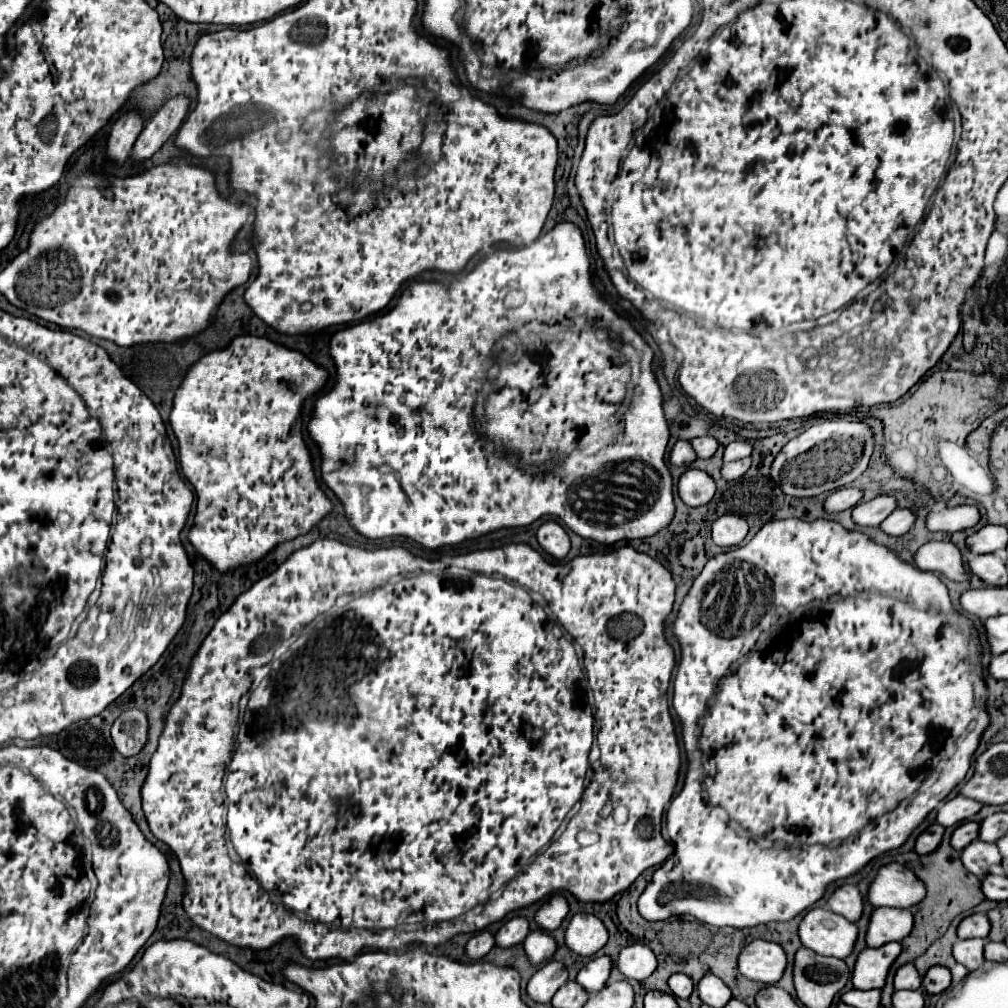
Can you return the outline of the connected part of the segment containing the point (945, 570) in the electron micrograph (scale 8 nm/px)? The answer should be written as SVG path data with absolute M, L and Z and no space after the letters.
M929 541L915 553L915 565L923 571L941 573L951 581L969 581L969 567L951 541Z

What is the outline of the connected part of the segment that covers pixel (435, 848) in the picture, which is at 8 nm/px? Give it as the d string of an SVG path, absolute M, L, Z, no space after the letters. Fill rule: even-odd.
M319 539L319 541L315 541L315 543L311 543L311 545L309 545L309 547L303 547L303 549L299 549L299 551L295 551L295 553L293 553L293 555L291 555L291 557L289 557L289 559L287 559L287 561L285 561L285 563L283 563L283 565L279 565L279 569L277 569L277 571L273 571L273 573L271 573L271 575L267 575L267 577L263 577L263 579L259 579L259 581L257 581L257 583L255 583L255 585L253 585L253 587L251 587L251 589L249 589L249 591L245 591L245 593L241 593L241 595L239 595L239 597L237 597L237 599L235 599L235 603L233 603L233 605L231 605L231 609L229 609L229 611L225 611L225 613L223 613L223 615L221 615L221 617L219 617L219 619L217 619L217 623L215 623L215 627L213 627L213 629L211 629L211 633L209 633L209 635L207 635L207 639L205 639L205 641L203 641L203 645L201 645L201 647L199 647L199 651L197 651L197 655L195 655L195 659L193 659L193 663L191 663L191 669L189 669L189 675L187 675L187 679L185 679L185 685L183 685L183 693L181 693L181 697L179 697L179 701L177 701L177 703L175 703L175 705L173 705L173 707L171 707L171 711L169 711L169 715L167 715L167 719L165 719L165 727L163 727L163 735L161 735L161 737L159 737L159 747L157 747L157 751L155 751L155 755L153 755L153 759L151 759L151 767L149 767L149 775L147 775L147 779L145 779L145 785L143 785L143 789L141 789L141 797L143 797L143 811L145 811L145 817L147 817L147 823L149 823L149 827L151 827L151 833L153 833L153 835L155 835L155 837L157 837L157 839L161 839L161 841L163 841L163 843L167 843L167 845L169 845L169 847L171 847L171 851L173 851L173 853L175 853L175 855L177 855L177 859L179 859L179 863L181 863L181 871L183 871L183 877L185 877L185 881L187 881L187 895L185 895L185 899L183 899L183 907L185 907L185 911L187 911L187 915L189 915L189 917L191 917L191 919L193 919L193 921L195 921L195 923L197 923L197 925L199 925L199 927L201 927L201 929L205 929L205 931L209 931L209 933L211 933L211 935L215 935L215 937L219 937L219 939L223 939L223 941L227 941L227 943L231 943L231 945L237 945L237 947L251 947L251 949L269 949L269 947L271 947L271 945L275 945L275 943L277 943L277 941L281 941L281 939L283 939L283 937L289 937L289 935L291 935L291 937L297 937L297 941L299 941L299 947L301 947L301 951L303 951L303 955L305 955L305 957L307 957L307 959L331 959L331 957L337 957L337 959L343 959L343 961L353 961L353 957L355 957L355 955L357 955L357 953L359 953L359 951L361 951L361 949L363 949L363 947L371 947L371 949L387 949L387 951L401 951L401 949L403 949L403 947L407 947L407 945L411 945L411 943L421 943L421 945L423 945L423 947L427 947L427 949L431 949L431 947L433 947L433 945L439 945L439 943L443 943L443 941L447 941L447 939L451 939L451 937L453 937L453 935L457 935L457 933L467 933L467 931L481 931L481 929L485 929L485 927L487 927L487 925L491 925L491 923L493 923L493 922L496 922L496 921L499 921L499 919L501 919L501 917L505 917L505 915L507 915L507 913L509 913L509 911L515 911L515 909L521 909L521 907L527 907L527 905L531 905L531 903L535 903L535 901L539 901L539 899L543 899L543 897L547 897L547 895L551 895L551 893L555 893L555 891L569 891L569 893L571 893L571 895L575 895L575 897L577 897L577 899L579 899L579 901L597 901L597 903L603 903L603 901L607 901L607 899L611 899L611 897L613 897L613 895L615 895L615 893L619 893L619 891L625 891L625 889L627 889L627 887L629 887L629 885L631 885L631 883L633 883L633 881L635 881L635 879L637 879L637 877L639 877L639 875L641 875L641 873L643 873L643 871L645 871L645 869L647 869L647 867L653 867L653 865L659 865L659 863L663 863L663 861L665 861L665 859L667 859L667 857L669 857L669 851L667 851L667 841L665 841L665 839L663 839L663 837L661 837L661 815L663 815L663 809L665 809L665 805L667 805L667 803L669 803L669 801L671 801L671 797L673 797L673 791L675 791L675 785L677 785L677 773L679 773L679 765L681 765L681 755L679 755L679 745L677 745L677 737L675 737L675 725L673 725L673 719L671 719L671 715L669 715L669 707L667 707L667 687L669 687L669 679L671 679L671 671L673 671L673 667L675 667L675 655L673 655L673 649L671 649L671 647L669 647L669 645L667 645L667 641L665 641L665 635L663 635L663 629L665 629L665 621L667 621L667 617L669 617L669 613L671 613L671 609L673 609L673 601L675 601L675 583L673 583L673 579L671 579L671 573L669 573L669 571L667 571L667 569L665 569L665 567L663 567L663 565L661 565L661 563L657 563L657 561L655 561L655 559L651 559L651 557L649 557L649 555L645 555L645 553L639 553L639 551L635 551L635 549L631 549L631 547L621 547L621 549L615 549L615 551L611 551L611 553L605 553L605 555L579 555L579 557L575 557L575 559L573 559L573 561L571 561L571 563L565 563L565 565L561 565L561 563L557 563L557 565L553 565L553 563L547 563L547 561L545 561L545 559L543 559L543 557L541 557L541 555L539 555L539 553L537 553L537 551L535 551L535 549L533 549L533 547L529 547L529 545L523 545L523 543L519 543L519 545L515 545L515 543L511 543L511 545L503 545L503 547L497 547L497 549L483 549L483 551L473 551L473 552L469 552L469 553L465 553L465 554L461 554L461 555L458 555L458 556L457 556L457 557L441 557L441 559L439 559L439 561L423 561L423 559L421 559L421 557L413 557L413 555L411 555L411 553L409 553L409 551L407 551L407 549L403 549L403 547L391 547L391 549L374 549L374 550L368 550L368 549L364 549L364 548L361 548L361 547L351 547L351 545L345 545L345 543L339 543L339 541L333 541L333 539ZM449 567L461 567L461 569L469 569L469 571L475 571L475 573L473 573L473 575L465 575L465 577L461 577L461 575L455 575L455 573L449 573L449 571L445 571L445 569L449 569ZM479 573L491 573L491 575L501 575L501 577L507 577L507 579L509 579L509 581L507 581L507 579L493 579L493 577L487 577L487 575L479 575ZM527 591L537 591L537 593L539 593L539 595L543 595L543 599L545 599L545 601L547 601L547 603L549 603L549 609L551 609L551 611L553 611L553 613L555 613L555 615L551 615L551 617L549 617L549 615L547 615L547 613L545 613L545 609L543 609L543 607L539 607L539 605L537 605L537 603L533 603L533 599L531 599L531 595L529 595L529 593L527 593ZM247 633L251 633L251 655L247 655ZM576 642L577 642L577 643L579 643L579 645L581 645L581 649L583 649L583 666L582 666L582 664L581 664L581 660L580 660L580 659L577 659L577 655L575 655L575 647L574 647L574 644L575 644L575 643L576 643ZM286 653L287 653L287 655L285 655L285 663L281 663L281 665L279 665L279 669L273 669L273 673L271 673L271 677L269 677L269 679L271 679L271 699L269 699L269 705L267 705L267 707L263 707L263 709L259 709L259 711L251 711L251 697L249 697L249 705L247 705L247 711L245 711L245 719L243 719L243 723L241 723L241 725L239 725L239 733L237 733L237 737L235 737L235 725L237 725L237 717L239 717L239 699L241 699L241 697L243 697L243 695L245 695L245 693L247 693L247 691L249 691L249 689L247 689L247 687L251 687L251 677L249 677L249 669L255 669L255 667L263 667L263 665L267 665L267 663L269 663L269 661L271 661L271 659L272 659L272 661L273 661L273 660L275 660L275 659L279 659L279 658L280 658L280 657L281 657L281 656L283 656L283 655L284 655L284 654L286 654ZM583 667L585 667L585 671L587 671L587 677L589 677L589 685L591 685L591 689L593 689L593 695L595 695L595 729L597 729L597 733L595 733L595 739L597 739L597 744L596 744L596 743L593 743L593 711L591 711L591 707L589 707L589 703L587 703L587 695L585 695L585 689L587 689L587 679L585 679L585 673L583 673ZM279 709L287 709L287 711L285 711L285 713L287 713L287 727L283 727L283 725L279 725ZM251 741L271 741L271 745L269 745L269 747L263 747L263 745L261 745L261 747L259 747L259 745L253 745L253 747L251 747ZM589 760L594 760L594 761L596 761L596 760L599 760L599 763L597 763L597 767L595 767L595 775L593 775L593 774L594 774L594 771L593 771L593 769L589 769L589 770L588 770L588 771L587 771L587 767L589 767ZM225 767L227 767L227 769L229 769L229 771L227 771L227 781L225 781L225 793L227 793L227 799L229 799L229 811L227 811L227 809L225 809L225 799L223 799L223 791L221 791L221 787L223 787L223 777L225 777ZM615 799L621 799L621 803L625 803L625 807L627 807L627 809L629 809L629 819L627 819L627 823L625 823L625 825L615 825L615 823L613 823L613 819L611 819L611 817L601 817L601 813L599 813L599 811L601 811L601 807L603 807L603 805L605 805L605 803L611 803L611 801L615 801ZM557 821L563 821L563 822L562 822L562 824L561 824L561 825L560 825L560 827L559 827L559 828L558 828L558 830L557 830ZM227 827L229 827L229 837L231 837L231 843L233 843L233 847L235 847L235 851L237 851L237 855L239 855L239 863L235 863L235 861L233 861L233 859L231 859L231 855L229 855L229 849L227 849L227 841L225 841L225 833L227 833ZM579 831L593 831L593 833L597 833L597 835L599 835L599 841L597 841L597 843L593 843L593 845L587 845L587 847L583 847L583 845L579 845L579 843L577 843L577 833L579 833ZM549 841L551 841L551 845L549 845L549 847L547 847L547 849L545 849L545 851L543 851L543 853L539 853L539 849L541 849L541 847L543 847L543 845L545 845L545 843L549 843ZM501 887L503 887L503 893L501 893L501 895L500 895L500 896L499 896L499 897L498 897L498 898L496 898L496 899L489 899L489 897L491 897L491 895L493 895L493 893L495 893L495 891L497 891L497 889L501 889ZM405 923L409 923L409 925L406 925L406 927L405 927L405 930L406 930L406 931L409 931L409 932L414 932L414 934L413 934L413 935L409 935L409 933L407 933L407 935L373 935L373 931L381 931L381 929L399 929L399 927L401 927L401 925L405 925ZM353 927L357 927L357 929L369 929L369 931L371 931L371 933L365 933L365 935L359 935L359 933L353 933L353 931L351 931L351 929L353 929Z

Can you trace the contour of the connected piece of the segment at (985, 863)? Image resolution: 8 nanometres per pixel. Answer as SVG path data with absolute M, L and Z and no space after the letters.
M979 839L961 851L961 859L963 859L963 865L967 867L967 871L971 871L973 875L977 875L981 879L985 875L989 875L991 865L1001 865L1001 853L999 853L997 845L983 843Z

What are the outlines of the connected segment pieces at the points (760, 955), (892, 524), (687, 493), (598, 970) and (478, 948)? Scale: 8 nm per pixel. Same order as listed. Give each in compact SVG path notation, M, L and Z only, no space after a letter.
M751 941L743 947L739 955L739 971L759 983L775 985L787 967L787 955L779 943L771 941Z
M897 509L895 513L891 513L891 517L887 517L887 521L883 521L881 529L889 535L905 535L913 523L917 519L917 513L913 509Z
M689 469L679 479L679 497L691 505L707 505L715 495L715 481L711 475L699 469Z
M601 955L601 957L595 957L591 959L577 975L577 979L581 981L581 985L589 991L589 993L595 993L595 991L601 991L611 975L611 969L613 969L613 959L609 955Z
M481 931L479 935L475 935L475 937L469 939L465 951L467 951L467 955L471 959L477 961L477 959L485 957L493 945L495 945L495 935L491 931Z

